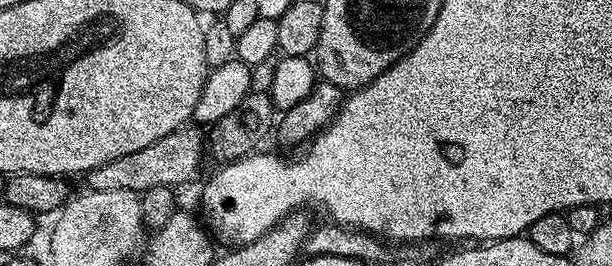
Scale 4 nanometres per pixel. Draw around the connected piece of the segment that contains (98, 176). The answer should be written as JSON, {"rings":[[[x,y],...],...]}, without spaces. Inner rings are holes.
{"rings":[[[194,124],[184,125],[176,132],[168,132],[168,136],[156,140],[156,144],[140,148],[140,152],[128,152],[128,156],[116,156],[116,160],[108,160],[108,164],[100,164],[100,168],[85,175],[85,185],[100,192],[141,192],[157,186],[179,188],[185,182],[192,181],[202,170],[204,134],[197,129],[201,130]]]}

